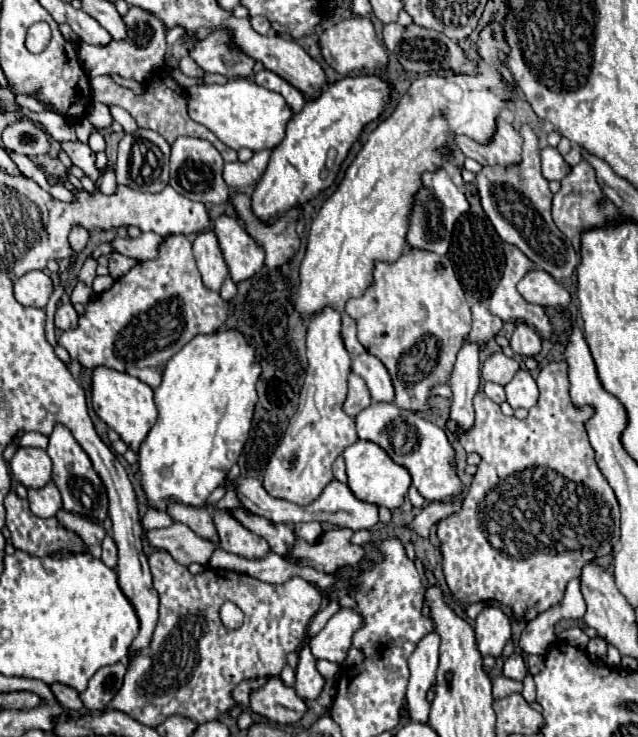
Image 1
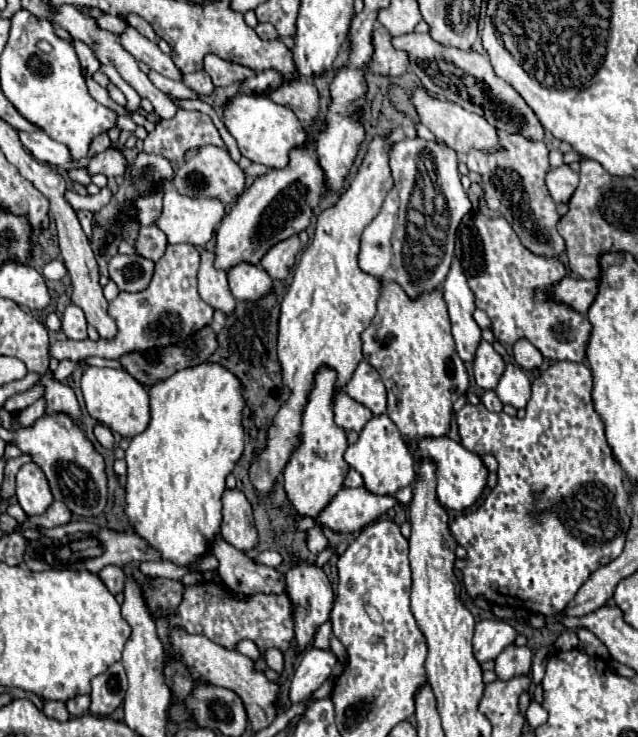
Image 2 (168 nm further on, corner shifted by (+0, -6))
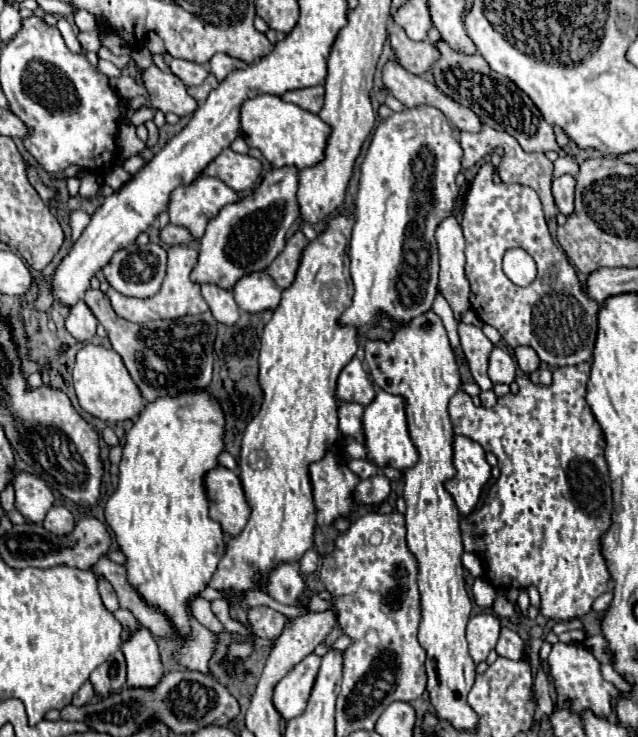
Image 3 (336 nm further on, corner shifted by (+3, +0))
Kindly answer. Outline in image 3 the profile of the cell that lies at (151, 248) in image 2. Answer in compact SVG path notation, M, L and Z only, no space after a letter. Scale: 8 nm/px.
M168 224L162 232L160 232L160 238L164 244L168 246L176 246L176 244L190 244L194 242L194 236L188 228L184 226L174 226L174 224Z

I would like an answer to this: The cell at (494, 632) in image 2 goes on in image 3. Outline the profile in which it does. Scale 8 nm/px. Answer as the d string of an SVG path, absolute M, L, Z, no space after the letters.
M478 614L470 618L466 628L466 640L470 646L470 656L478 664L488 658L488 652L496 646L500 636L500 622L492 614Z

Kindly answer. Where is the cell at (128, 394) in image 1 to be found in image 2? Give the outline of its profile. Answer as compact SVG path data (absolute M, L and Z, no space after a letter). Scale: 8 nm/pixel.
M89 366L81 378L81 390L91 418L99 420L103 426L109 426L123 438L133 438L147 428L147 422L151 420L147 406L147 390L125 370Z

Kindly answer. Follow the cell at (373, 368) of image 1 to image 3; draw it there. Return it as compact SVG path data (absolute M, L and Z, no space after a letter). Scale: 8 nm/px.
M352 358L340 372L336 382L336 398L340 402L358 402L362 406L368 406L376 396L374 384L368 378L368 372L364 370L360 358Z

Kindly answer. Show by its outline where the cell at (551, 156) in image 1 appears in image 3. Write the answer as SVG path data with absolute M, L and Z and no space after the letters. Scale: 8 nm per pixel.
M560 176L552 182L556 206L564 216L570 216L574 212L574 184L576 180L572 176Z

